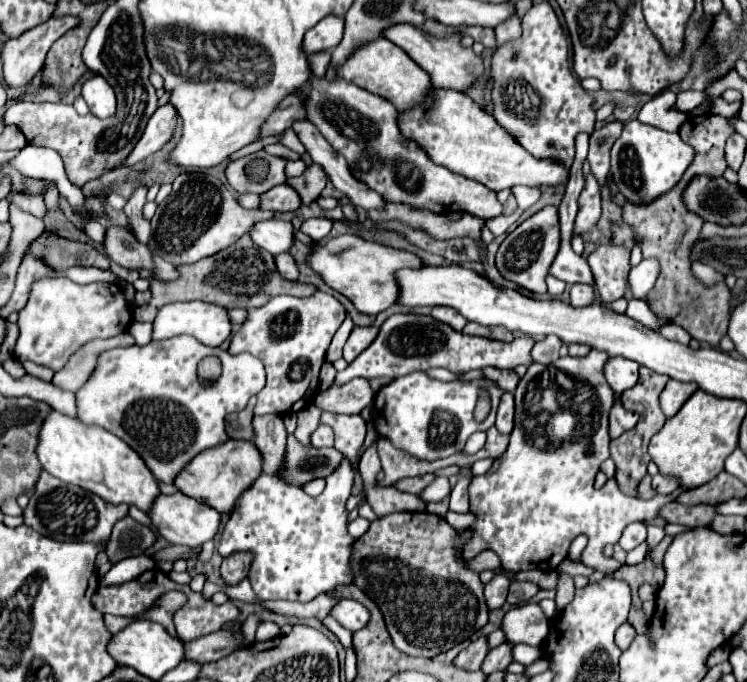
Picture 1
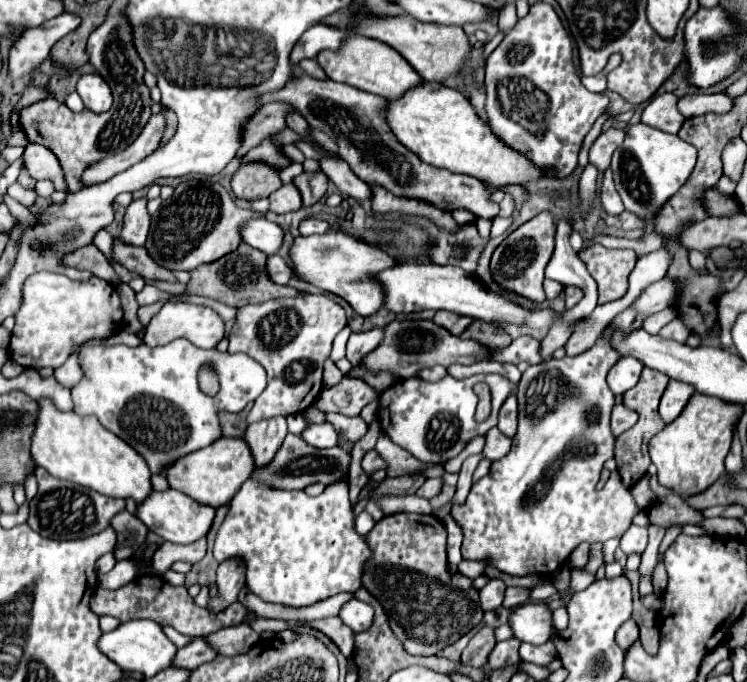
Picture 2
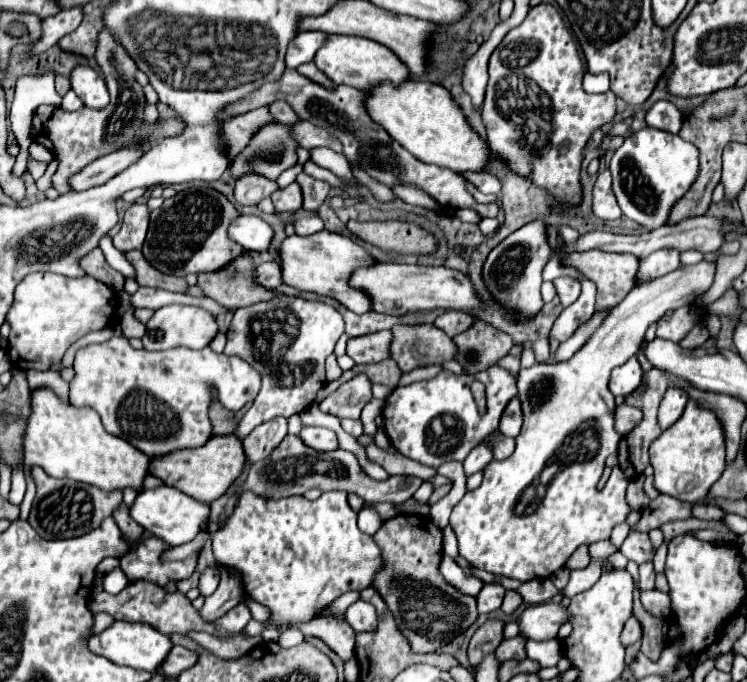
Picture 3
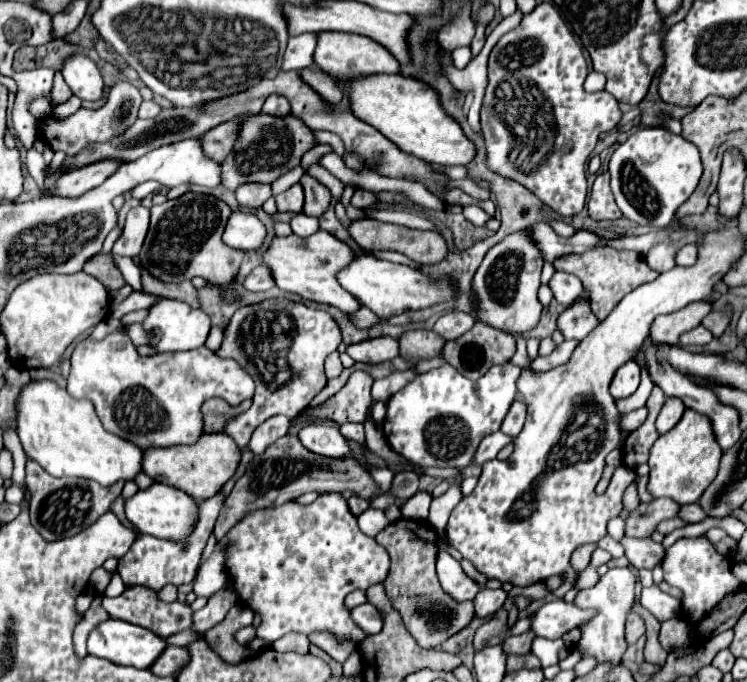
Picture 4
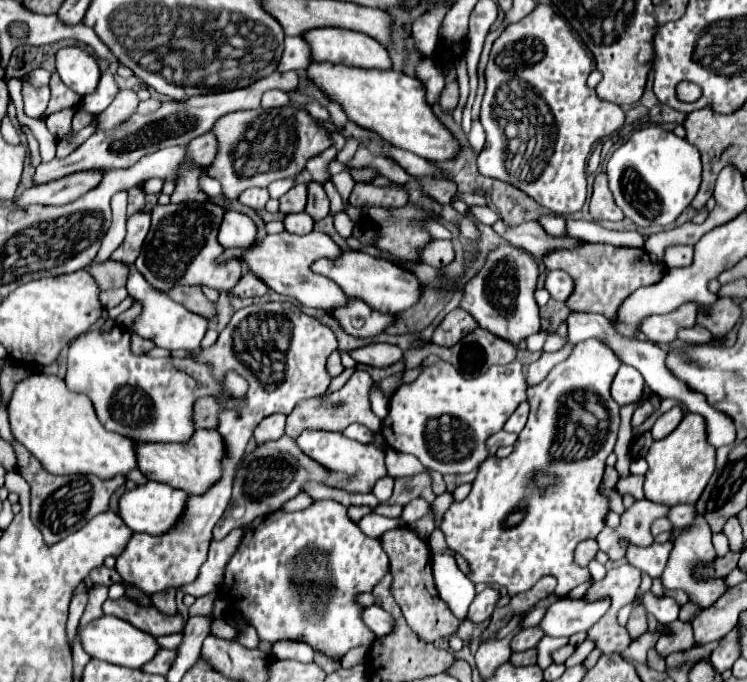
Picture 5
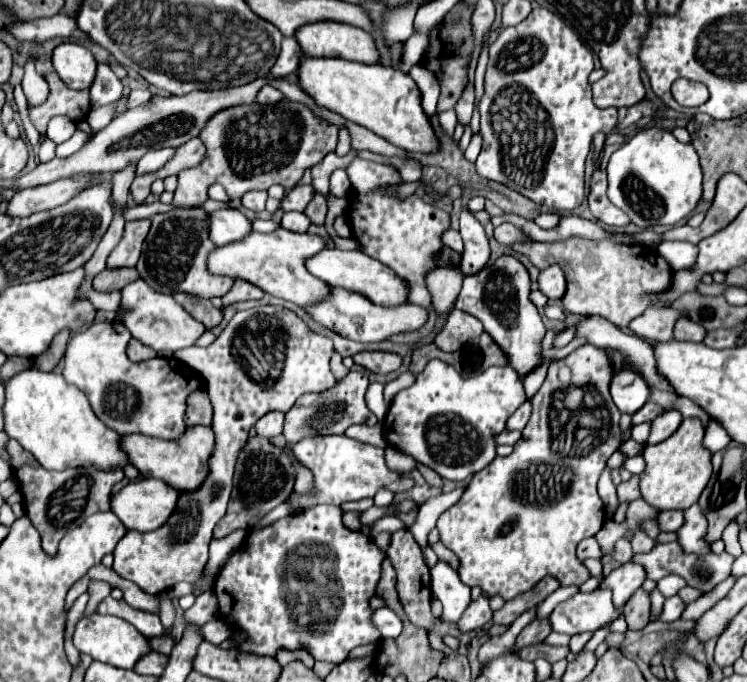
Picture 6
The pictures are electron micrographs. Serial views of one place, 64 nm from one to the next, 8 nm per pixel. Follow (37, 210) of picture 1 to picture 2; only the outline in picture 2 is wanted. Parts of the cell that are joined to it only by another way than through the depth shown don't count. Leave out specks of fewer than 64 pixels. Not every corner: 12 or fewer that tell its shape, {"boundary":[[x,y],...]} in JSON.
{"boundary":[[12,184],[8,196],[26,208],[36,206],[38,194]]}

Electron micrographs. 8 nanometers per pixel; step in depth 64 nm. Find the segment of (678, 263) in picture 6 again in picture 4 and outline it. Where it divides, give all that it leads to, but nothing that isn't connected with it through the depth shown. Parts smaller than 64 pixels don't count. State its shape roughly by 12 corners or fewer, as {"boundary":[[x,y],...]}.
{"boundary":[[686,244],[676,254],[676,264],[690,266],[696,264],[698,246]]}

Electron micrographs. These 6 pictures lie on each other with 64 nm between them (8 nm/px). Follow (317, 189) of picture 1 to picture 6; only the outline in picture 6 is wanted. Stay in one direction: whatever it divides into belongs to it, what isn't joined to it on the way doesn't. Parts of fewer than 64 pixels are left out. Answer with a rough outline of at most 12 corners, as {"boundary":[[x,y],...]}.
{"boundary":[[316,192],[304,212],[314,224],[324,224],[326,198]]}

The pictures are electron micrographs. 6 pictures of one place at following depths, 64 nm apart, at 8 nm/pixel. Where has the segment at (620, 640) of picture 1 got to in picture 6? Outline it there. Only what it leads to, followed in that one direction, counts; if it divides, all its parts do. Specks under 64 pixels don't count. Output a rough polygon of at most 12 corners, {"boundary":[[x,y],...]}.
{"boundary":[[638,590],[622,608],[628,630],[650,622],[650,596]]}

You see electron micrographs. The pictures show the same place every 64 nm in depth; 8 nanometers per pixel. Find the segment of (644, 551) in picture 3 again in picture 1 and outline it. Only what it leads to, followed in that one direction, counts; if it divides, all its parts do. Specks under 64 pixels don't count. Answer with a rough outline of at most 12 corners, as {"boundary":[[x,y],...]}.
{"boundary":[[632,522],[624,528],[620,546],[630,552],[646,540],[646,526]]}

